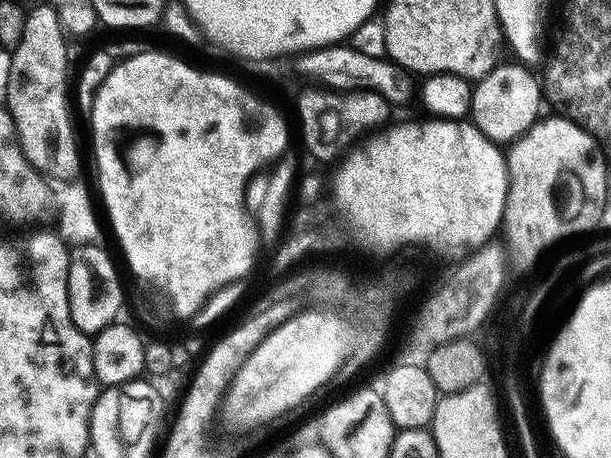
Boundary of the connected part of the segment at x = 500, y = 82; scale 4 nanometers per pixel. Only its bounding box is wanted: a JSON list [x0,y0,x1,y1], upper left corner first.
[469,62,544,146]

